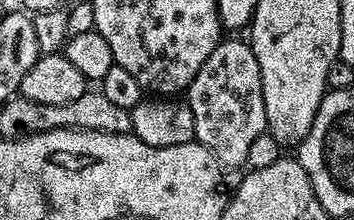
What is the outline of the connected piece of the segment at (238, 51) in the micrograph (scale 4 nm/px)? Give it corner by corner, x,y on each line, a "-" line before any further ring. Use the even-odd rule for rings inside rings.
223,40
197,71
186,91
194,116
195,139
218,159
223,169
242,168
248,149
266,129
263,84
255,52
247,41

